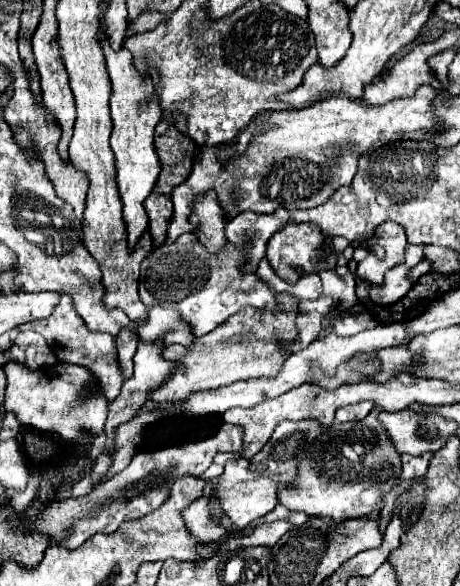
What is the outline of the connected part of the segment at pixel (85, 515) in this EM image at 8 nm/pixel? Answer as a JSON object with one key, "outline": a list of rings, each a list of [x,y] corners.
{"outline":[[[222,424],[218,434],[202,438],[198,442],[188,442],[188,444],[178,444],[178,446],[166,446],[162,450],[152,450],[152,452],[140,452],[132,458],[132,462],[118,474],[114,474],[110,480],[98,484],[90,496],[82,498],[68,498],[62,502],[54,502],[46,508],[40,510],[36,516],[34,524],[26,524],[38,532],[48,534],[52,540],[64,538],[66,530],[72,532],[64,540],[66,548],[78,548],[82,542],[86,542],[90,536],[102,532],[110,534],[118,530],[122,522],[142,518],[162,506],[170,494],[170,482],[174,478],[180,478],[182,474],[194,474],[200,476],[210,464],[216,452],[242,452],[242,428],[232,426],[232,424]]]}

